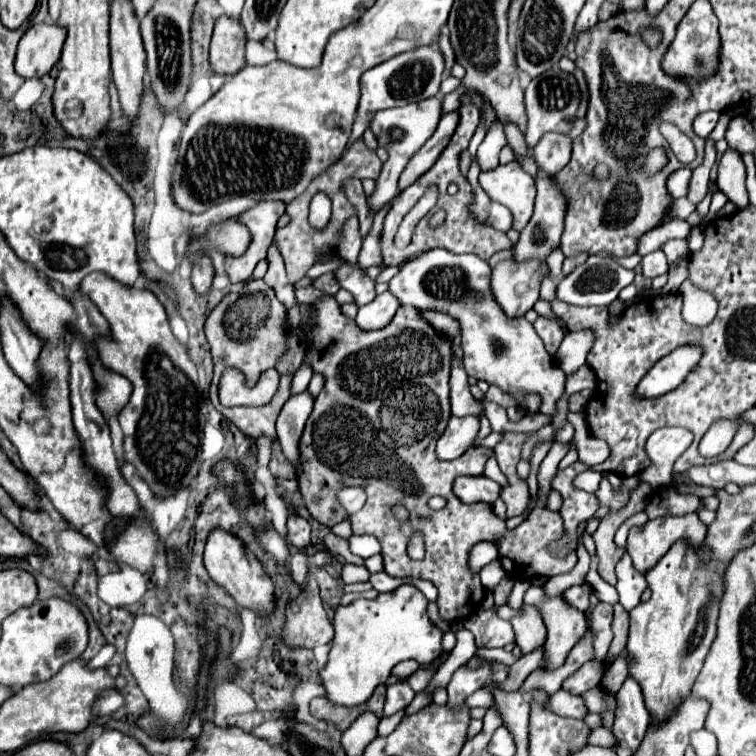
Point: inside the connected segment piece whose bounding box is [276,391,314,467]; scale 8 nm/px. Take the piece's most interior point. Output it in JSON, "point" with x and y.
{"point":[292,418]}

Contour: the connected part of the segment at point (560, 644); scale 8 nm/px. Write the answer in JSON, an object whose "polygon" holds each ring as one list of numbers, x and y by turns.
{"polygon":[[530,587,524,595,524,603,538,605,544,615,544,623,548,629,548,639,544,643,544,659,542,669,554,671,564,665,568,651,586,635,586,619,582,611,568,607,564,599,558,595,554,599,546,599,542,587]]}

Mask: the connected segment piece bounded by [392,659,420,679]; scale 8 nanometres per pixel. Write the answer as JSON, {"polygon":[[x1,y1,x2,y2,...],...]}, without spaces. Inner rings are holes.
{"polygon":[[408,659,408,661,404,661,404,663,400,663,400,665,396,665,394,667,394,675,398,675,400,679,404,679,404,677,408,677,408,675,412,675,416,669,418,669,420,665,414,661,414,659]]}

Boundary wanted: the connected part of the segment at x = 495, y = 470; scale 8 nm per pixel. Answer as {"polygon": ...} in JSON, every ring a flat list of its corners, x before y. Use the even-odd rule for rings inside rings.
{"polygon":[[490,455,490,459,488,459,488,463,486,463,486,467,484,467,484,475,486,477,490,477,490,479,494,479,496,483,500,483,500,485,504,485,506,481,506,477,502,475,502,471,500,471,500,467,498,467,498,463,496,463,496,459]]}

